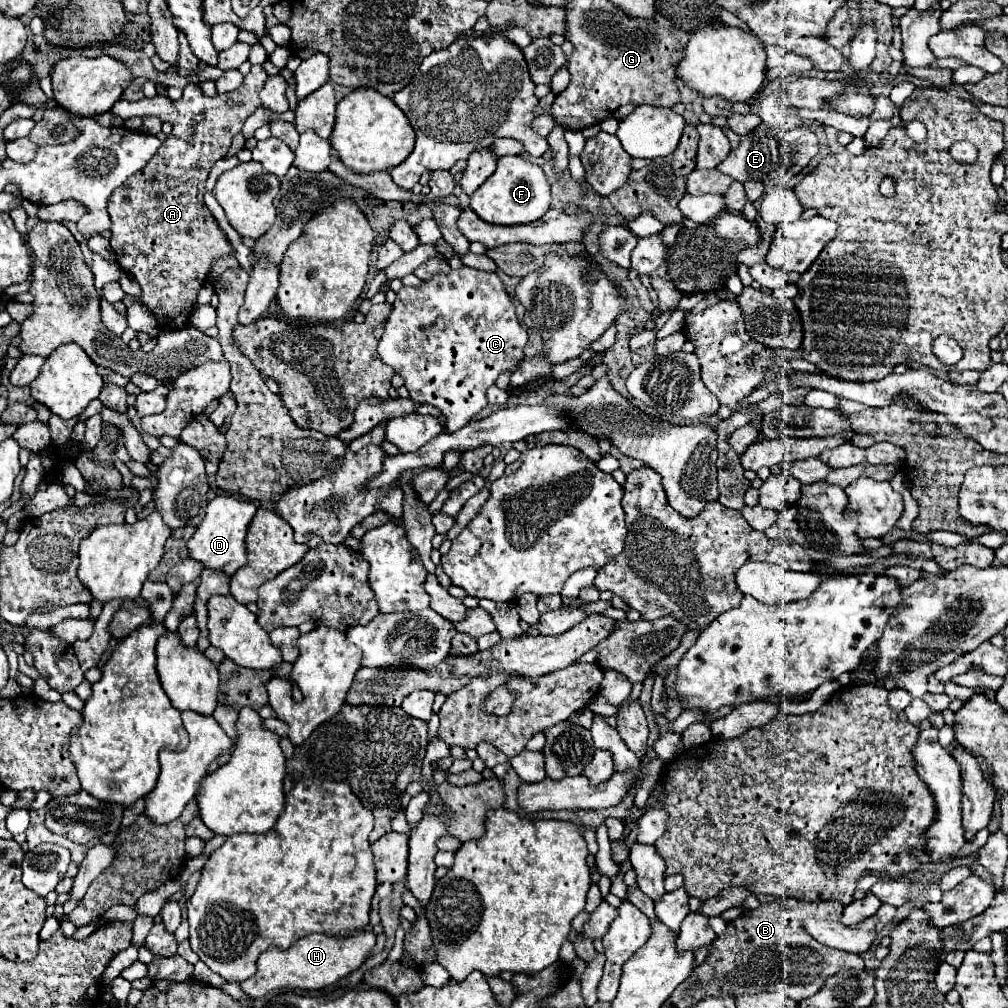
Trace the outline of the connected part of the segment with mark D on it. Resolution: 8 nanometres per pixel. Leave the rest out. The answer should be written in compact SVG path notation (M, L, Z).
M219 494L207 504L207 514L203 522L197 526L193 538L189 540L189 556L203 562L205 568L225 570L227 574L235 574L241 566L247 564L247 548L245 534L257 512L257 506L249 500L243 500L235 494Z

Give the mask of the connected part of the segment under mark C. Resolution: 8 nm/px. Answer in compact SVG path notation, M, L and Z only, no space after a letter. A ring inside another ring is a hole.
M461 268L449 274L437 274L419 288L405 286L397 292L395 308L385 324L385 332L379 340L377 352L381 360L395 368L405 380L405 388L413 402L431 404L445 416L445 432L455 432L463 428L475 414L487 406L485 390L495 384L503 370L509 370L515 362L523 360L523 348L527 344L527 332L521 328L515 306L495 272ZM425 302L435 302L425 316Z

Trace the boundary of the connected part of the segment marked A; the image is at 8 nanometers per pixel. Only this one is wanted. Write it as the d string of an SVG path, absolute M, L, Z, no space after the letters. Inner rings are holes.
M253 66L251 72L245 76L243 84L237 90L225 92L225 94L215 94L213 98L203 94L201 82L189 82L183 88L181 100L171 100L167 96L143 98L139 102L119 100L111 108L111 114L115 114L123 120L129 120L131 114L151 114L151 116L157 116L161 120L169 120L171 126L173 126L167 140L159 146L157 156L153 156L141 172L133 174L125 182L125 186L117 188L113 192L113 196L109 198L109 204L107 204L107 210L109 210L109 216L111 216L111 234L113 234L109 242L111 242L111 248L115 252L115 260L141 286L141 296L125 294L123 302L125 302L125 306L143 304L149 312L153 312L161 330L163 330L163 326L167 330L187 328L189 316L191 316L191 312L197 304L197 294L199 294L201 286L207 282L211 268L213 268L213 262L217 258L235 254L233 244L227 240L219 222L213 218L213 214L209 212L209 208L203 202L205 180L209 176L211 166L217 160L225 158L227 150L231 148L233 136L243 128L245 120L257 110L257 106L261 106L259 90L263 88L265 78L267 78L267 74L265 74L263 66Z

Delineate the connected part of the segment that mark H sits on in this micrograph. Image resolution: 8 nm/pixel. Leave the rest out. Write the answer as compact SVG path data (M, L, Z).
M357 930L351 936L331 936L331 934L309 934L297 940L287 950L269 948L257 960L257 974L241 982L241 988L251 998L261 998L275 988L301 988L301 990L321 990L337 980L345 978L357 970L371 954L375 946L375 934L367 930Z

